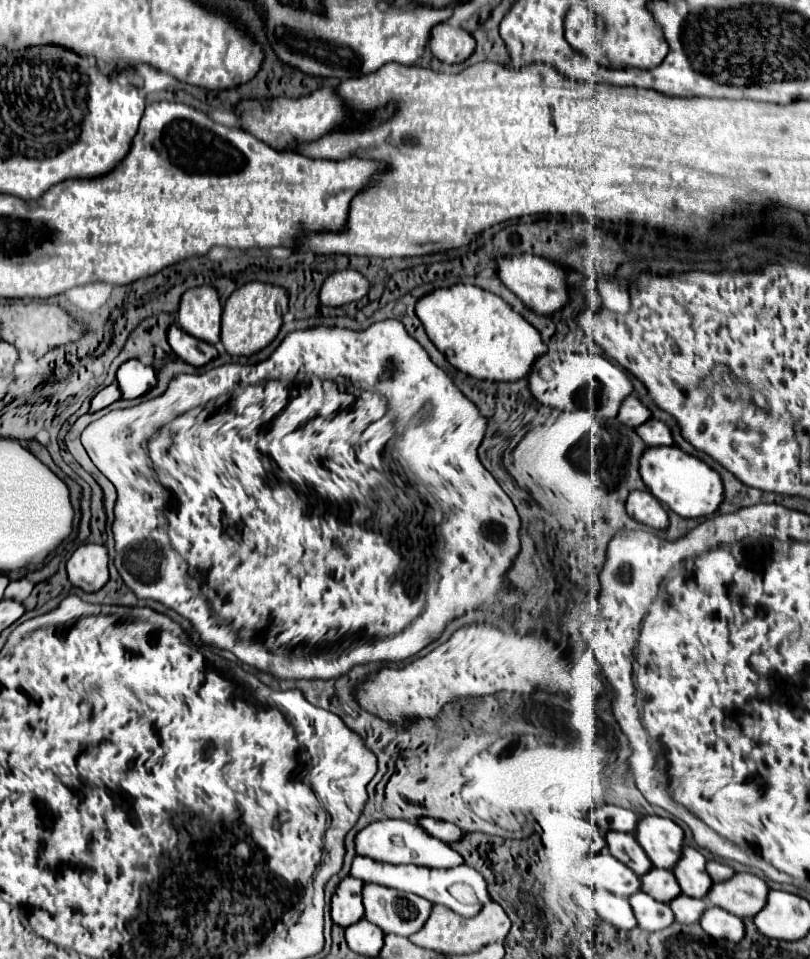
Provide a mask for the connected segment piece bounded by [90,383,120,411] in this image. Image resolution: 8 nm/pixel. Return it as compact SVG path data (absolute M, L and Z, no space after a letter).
M112 383L112 385L104 387L104 389L92 399L90 411L100 411L100 409L108 407L110 403L114 403L114 401L118 401L118 399L120 399L120 389L118 389L116 383Z

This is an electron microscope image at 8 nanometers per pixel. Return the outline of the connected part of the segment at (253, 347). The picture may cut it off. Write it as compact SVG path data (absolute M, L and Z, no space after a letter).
M250 281L238 287L224 303L222 311L222 343L224 349L238 357L238 355L252 355L264 349L280 331L282 317L288 311L288 291L280 285Z

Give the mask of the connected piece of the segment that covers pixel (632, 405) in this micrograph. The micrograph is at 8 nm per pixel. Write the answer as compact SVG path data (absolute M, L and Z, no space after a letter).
M630 395L630 397L626 397L626 399L622 401L616 419L622 421L624 425L638 427L638 425L642 425L644 421L650 419L650 411L648 411L634 395Z

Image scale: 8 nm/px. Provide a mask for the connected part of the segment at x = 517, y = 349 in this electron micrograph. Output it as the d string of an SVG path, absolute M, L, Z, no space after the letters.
M456 283L434 289L418 299L416 315L422 321L430 341L438 347L438 351L442 351L448 363L478 379L522 379L530 371L534 357L546 353L546 343L540 333L522 315L518 315L498 295L476 285Z

